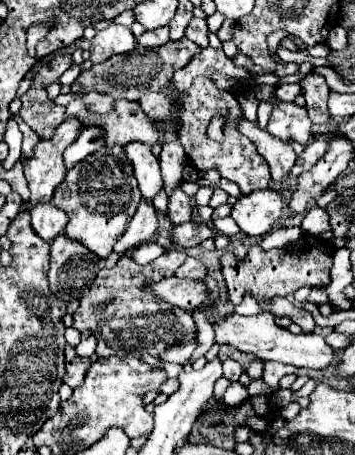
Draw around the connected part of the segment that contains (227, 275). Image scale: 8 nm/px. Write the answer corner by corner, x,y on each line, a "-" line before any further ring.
303,235
303,239
287,249
271,249
263,251
259,245
251,247
249,253
235,265
233,253
223,253
219,263
223,271
223,279
227,285
229,299
239,305
243,295
249,291
257,301
267,301
271,297
287,297
289,293
301,287
325,287
329,283
329,267
333,261
333,253
327,243
317,237

